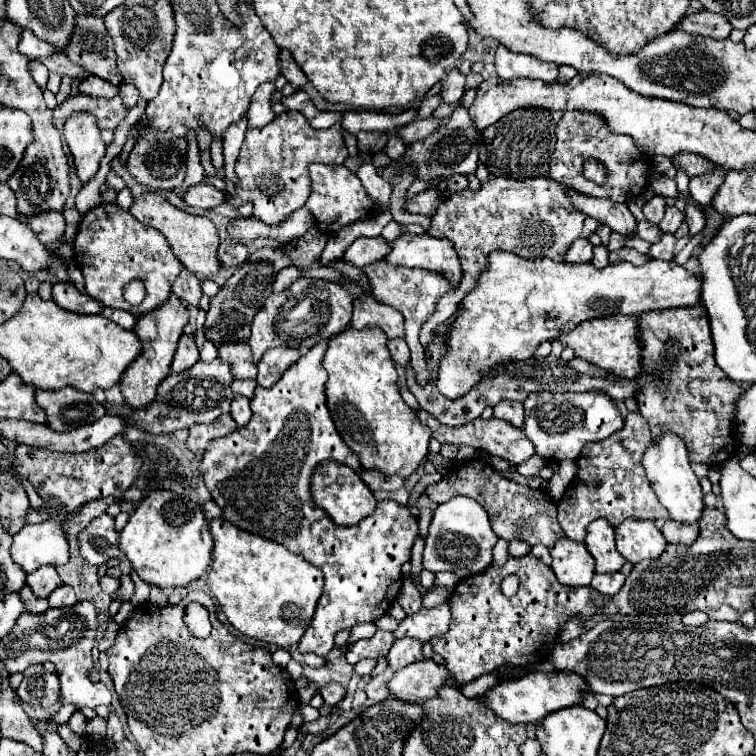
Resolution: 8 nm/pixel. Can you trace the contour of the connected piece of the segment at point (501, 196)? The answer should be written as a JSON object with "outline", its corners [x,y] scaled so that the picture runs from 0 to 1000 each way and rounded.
{"outline":[[[649,233],[649,238],[636,246],[634,254],[623,254],[620,249],[612,251],[602,262],[589,262],[570,287],[567,310],[573,315],[589,315],[599,320],[602,333],[607,339],[607,347],[612,357],[610,376],[604,385],[594,385],[589,394],[578,399],[578,415],[562,426],[557,437],[557,455],[565,468],[565,452],[575,437],[583,434],[599,415],[602,402],[612,397],[612,389],[628,378],[628,368],[634,368],[634,357],[639,357],[639,347],[644,347],[644,336],[655,331],[681,333],[694,341],[710,341],[724,339],[734,347],[745,347],[750,331],[755,328],[758,317],[776,315],[782,307],[787,307],[792,294],[766,278],[761,278],[753,270],[753,262],[747,259],[745,249],[734,238],[724,238],[718,233],[710,235],[665,235],[665,233]]]}

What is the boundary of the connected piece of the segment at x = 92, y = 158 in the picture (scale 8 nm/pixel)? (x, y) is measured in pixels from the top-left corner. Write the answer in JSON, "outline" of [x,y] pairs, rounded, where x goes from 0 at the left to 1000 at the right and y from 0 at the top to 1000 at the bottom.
{"outline":[[[97,151],[83,164],[83,183],[97,204],[107,241],[115,241],[131,225],[131,214],[139,206],[139,188],[131,167],[126,167],[126,156],[120,151]]]}

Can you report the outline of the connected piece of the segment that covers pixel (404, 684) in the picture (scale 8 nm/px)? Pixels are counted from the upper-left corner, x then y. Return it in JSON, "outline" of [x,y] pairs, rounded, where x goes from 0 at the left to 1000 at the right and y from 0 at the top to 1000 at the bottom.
{"outline":[[[557,873],[522,889],[512,907],[528,926],[560,929],[575,923],[575,918],[581,918],[581,910],[594,899],[597,892],[589,878],[578,878],[575,873]]]}

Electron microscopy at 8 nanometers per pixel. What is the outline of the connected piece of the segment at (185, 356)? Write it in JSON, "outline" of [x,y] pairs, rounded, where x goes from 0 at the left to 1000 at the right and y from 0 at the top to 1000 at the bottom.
{"outline":[[[239,442],[237,455],[234,455],[234,466],[231,466],[231,474],[229,474],[229,481],[226,481],[226,492],[229,495],[245,492],[261,476],[263,476],[263,463],[258,458],[258,447],[255,444],[247,444],[247,442]]]}

